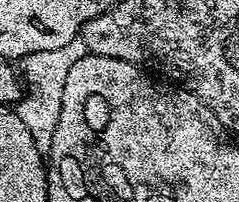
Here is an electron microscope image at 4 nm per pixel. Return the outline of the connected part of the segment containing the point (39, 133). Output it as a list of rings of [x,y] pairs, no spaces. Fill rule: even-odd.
[[[79,36],[68,40],[64,48],[52,48],[52,52],[36,52],[28,54],[20,62],[20,78],[24,83],[24,93],[17,103],[16,109],[20,120],[24,120],[24,128],[36,140],[36,148],[49,151],[52,136],[56,136],[56,124],[60,124],[60,108],[64,104],[64,80],[68,80],[68,72],[72,72],[72,64],[86,55],[86,45]]]

